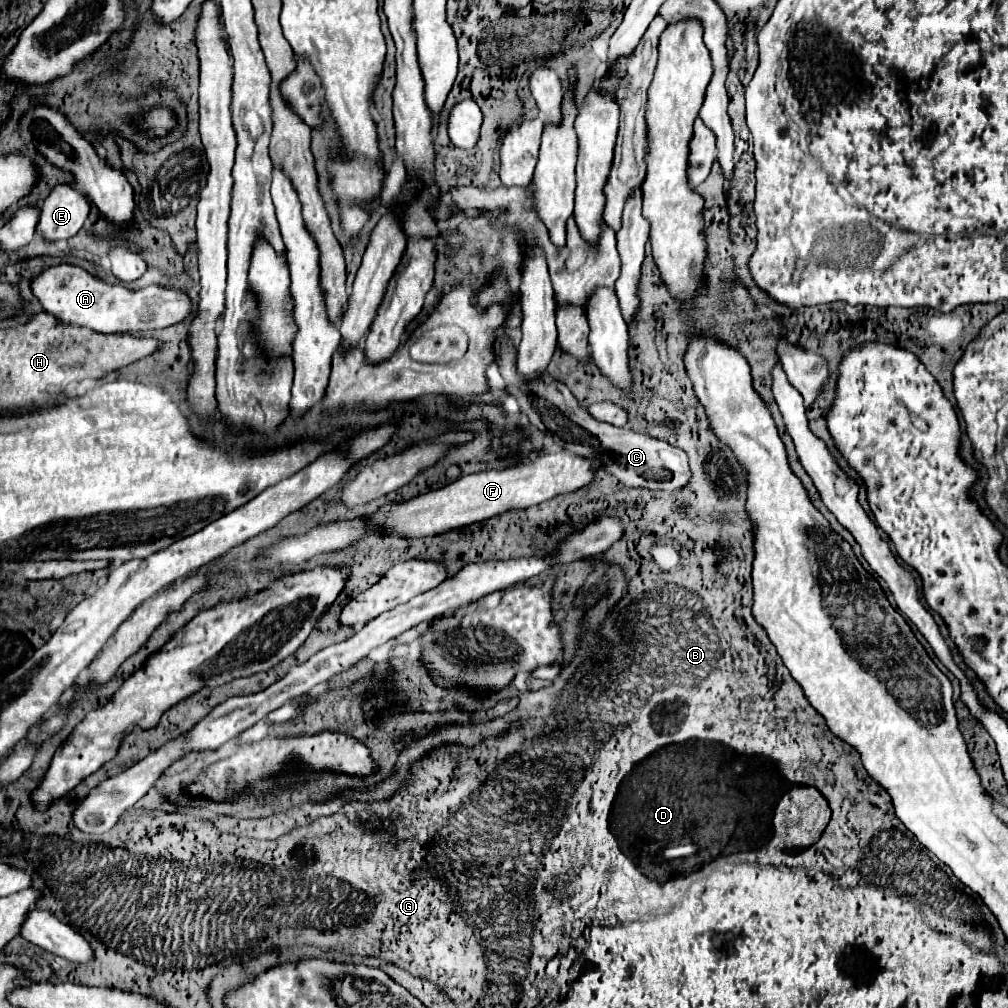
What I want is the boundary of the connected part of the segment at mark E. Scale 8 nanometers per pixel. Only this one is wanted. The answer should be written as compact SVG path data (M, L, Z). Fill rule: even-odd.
M55 185L41 205L39 229L45 239L69 239L77 235L89 217L89 201L71 185Z

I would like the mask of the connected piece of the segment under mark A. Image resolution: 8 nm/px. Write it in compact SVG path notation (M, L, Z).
M55 265L45 269L39 277L33 279L31 289L35 293L35 297L41 301L43 309L47 313L53 313L55 317L59 317L61 321L79 325L79 327L87 327L93 331L101 331L101 333L127 333L127 331L139 331L139 329L163 329L169 327L173 323L179 323L181 319L187 317L189 309L191 309L191 301L187 299L187 295L179 293L179 291L171 291L171 289L163 289L157 285L151 285L147 289L141 291L129 291L121 285L107 285L95 277L91 277L87 271L83 271L81 267L75 265Z

